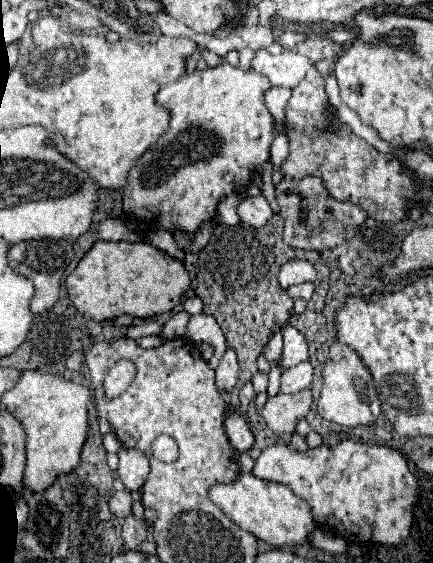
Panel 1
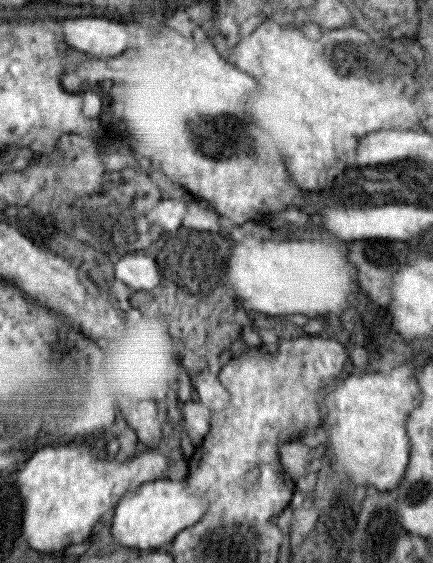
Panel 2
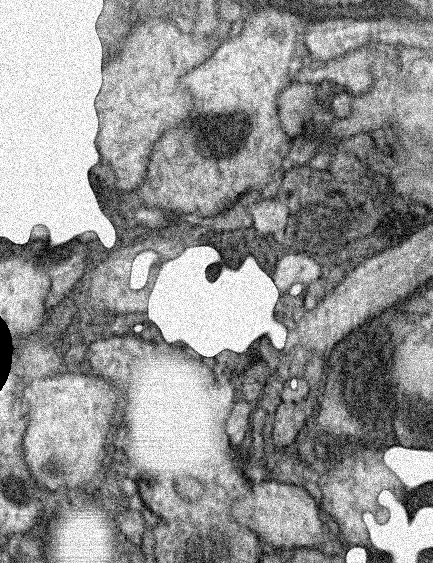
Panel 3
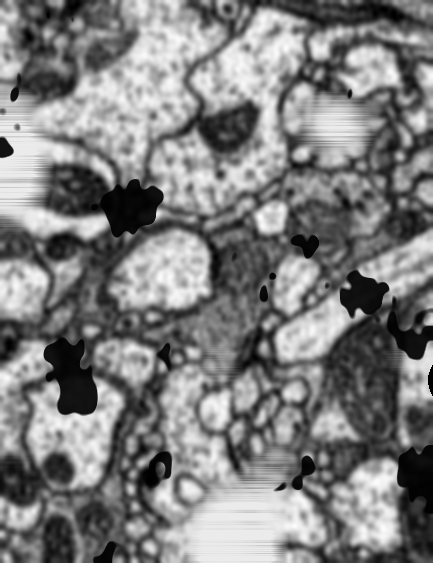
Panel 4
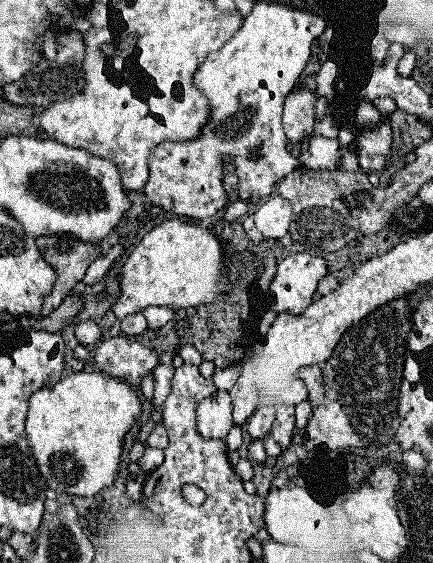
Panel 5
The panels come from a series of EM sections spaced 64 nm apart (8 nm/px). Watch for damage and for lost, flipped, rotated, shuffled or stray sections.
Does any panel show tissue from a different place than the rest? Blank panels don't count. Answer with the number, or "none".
none

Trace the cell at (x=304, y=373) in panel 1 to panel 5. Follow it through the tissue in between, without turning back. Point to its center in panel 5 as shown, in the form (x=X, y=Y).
(x=295, y=393)

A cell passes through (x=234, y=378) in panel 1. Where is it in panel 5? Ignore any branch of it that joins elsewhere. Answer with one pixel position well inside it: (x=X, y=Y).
(x=215, y=415)

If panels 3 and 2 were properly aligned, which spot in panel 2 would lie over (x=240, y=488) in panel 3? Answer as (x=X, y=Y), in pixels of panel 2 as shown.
(x=192, y=488)

